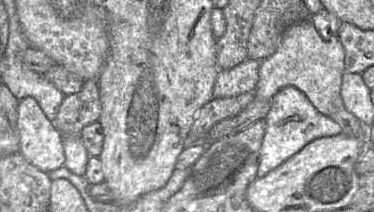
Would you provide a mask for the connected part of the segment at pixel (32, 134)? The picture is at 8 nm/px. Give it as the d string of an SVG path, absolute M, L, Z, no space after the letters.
M29 96L19 100L17 127L19 152L31 164L45 172L64 165L63 135L46 117L35 98Z

